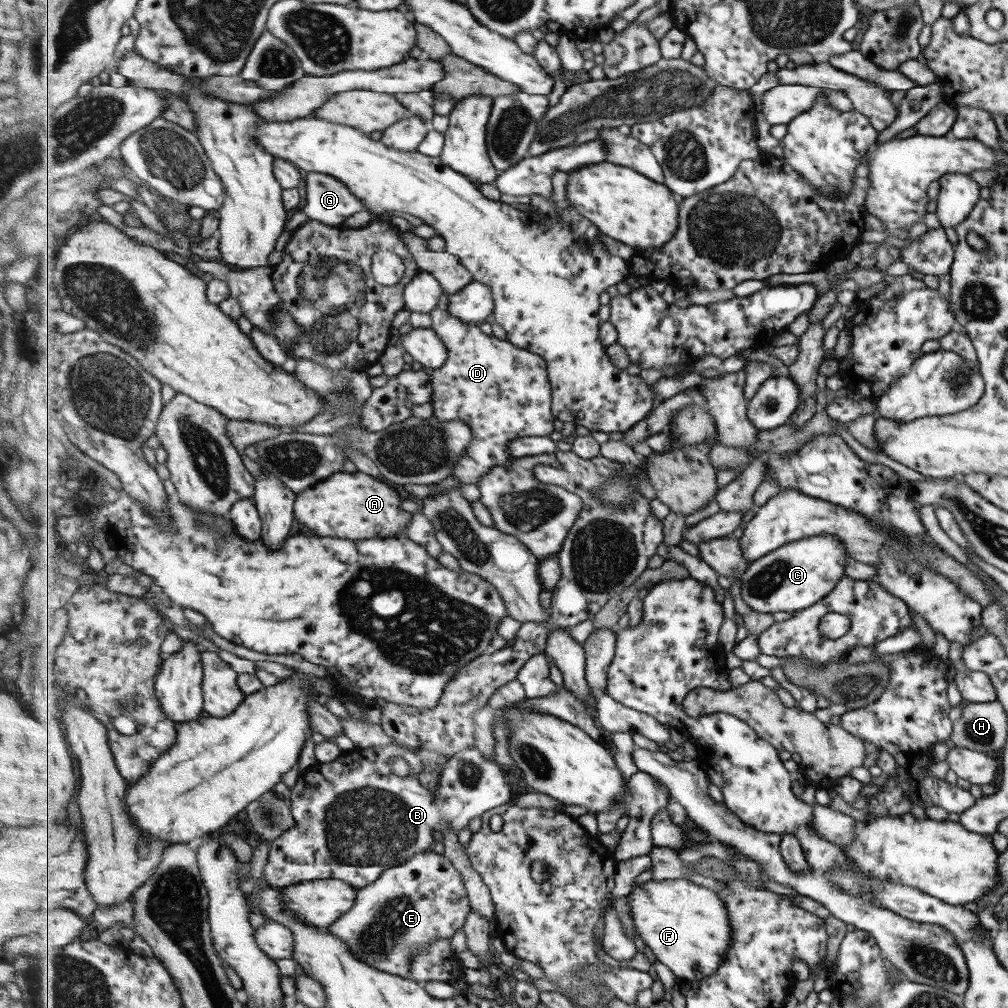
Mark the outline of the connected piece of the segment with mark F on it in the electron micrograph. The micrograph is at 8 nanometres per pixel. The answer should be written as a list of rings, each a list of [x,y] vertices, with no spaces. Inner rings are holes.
[[[685,878],[651,880],[637,886],[627,897],[631,899],[633,923],[645,946],[676,976],[684,980],[703,980],[713,976],[735,940],[729,909],[721,895]]]

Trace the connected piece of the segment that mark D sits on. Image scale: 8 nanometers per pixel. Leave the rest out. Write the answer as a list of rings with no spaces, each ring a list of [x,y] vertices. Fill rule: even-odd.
[[[443,292],[439,306],[431,312],[433,330],[443,339],[449,350],[449,358],[441,368],[430,371],[433,386],[432,406],[434,413],[443,421],[461,419],[473,427],[473,442],[467,452],[461,454],[453,476],[465,484],[479,484],[481,477],[495,466],[511,465],[513,456],[509,454],[509,443],[528,436],[548,437],[555,432],[555,415],[552,414],[553,387],[549,380],[549,369],[545,358],[514,346],[509,340],[497,338],[483,332],[480,325],[461,322],[449,314],[451,295]]]

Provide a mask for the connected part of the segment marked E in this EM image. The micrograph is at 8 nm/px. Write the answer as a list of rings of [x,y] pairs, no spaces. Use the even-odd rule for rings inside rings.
[[[431,850],[415,854],[401,866],[385,871],[381,878],[371,885],[358,889],[357,901],[353,908],[335,921],[330,926],[329,932],[347,942],[349,950],[357,958],[361,958],[361,962],[377,970],[411,979],[413,956],[441,938],[453,938],[464,928],[471,908],[461,871],[445,854]]]

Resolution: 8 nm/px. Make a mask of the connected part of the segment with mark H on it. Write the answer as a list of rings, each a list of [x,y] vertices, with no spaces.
[[[999,701],[968,703],[961,710],[961,716],[951,721],[949,742],[954,747],[965,747],[982,753],[993,752],[1005,744],[1005,738],[1007,738],[1007,713],[1003,711]]]

